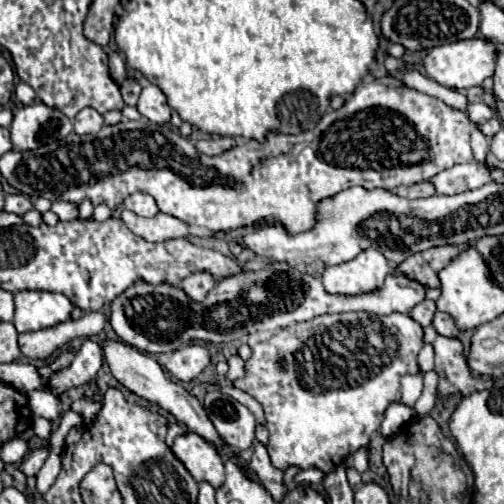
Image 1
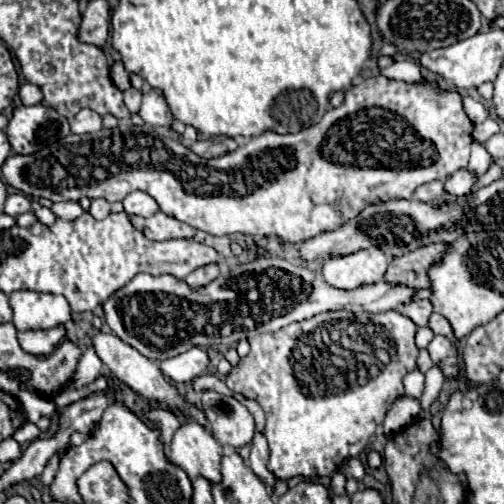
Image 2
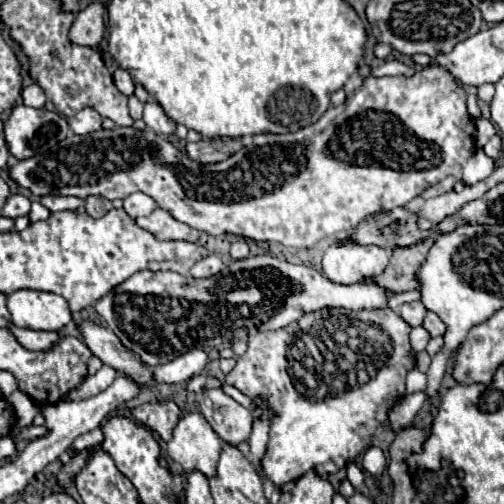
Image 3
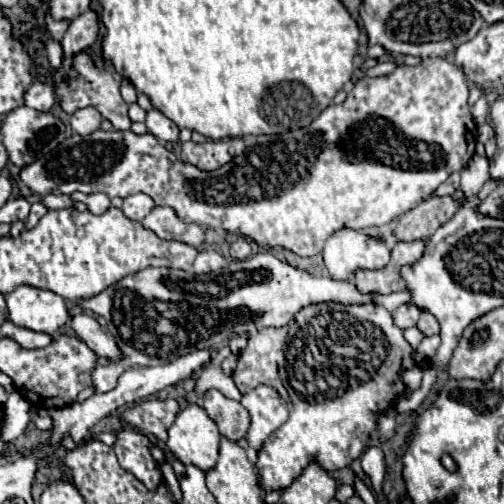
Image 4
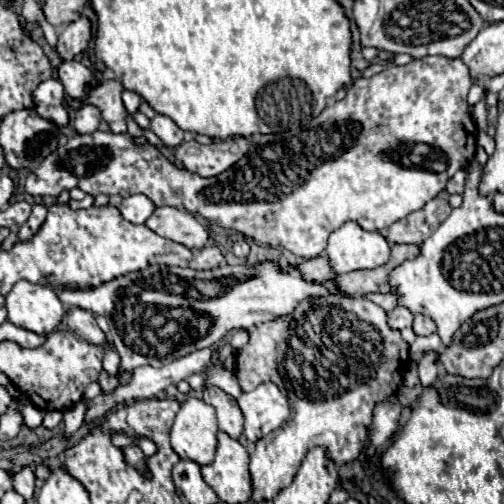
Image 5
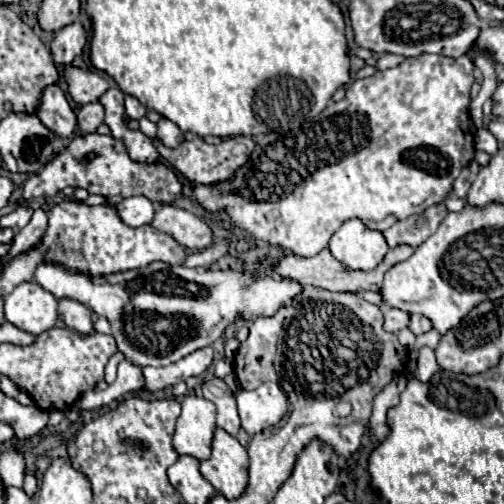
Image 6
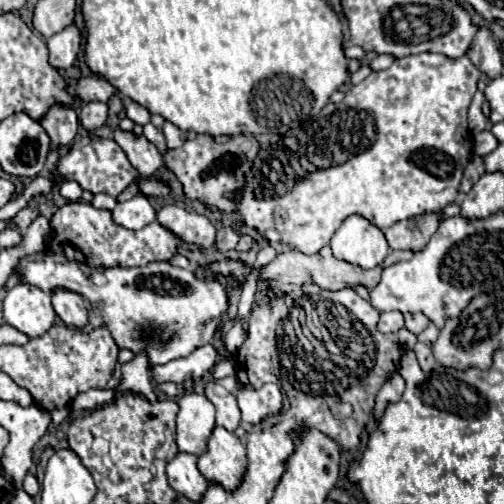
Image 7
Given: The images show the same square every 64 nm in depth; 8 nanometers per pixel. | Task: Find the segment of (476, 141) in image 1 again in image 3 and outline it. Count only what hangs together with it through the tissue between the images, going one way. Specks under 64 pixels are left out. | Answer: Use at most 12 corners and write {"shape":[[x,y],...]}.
{"shape":[[476,148],[462,170],[466,184],[490,176],[494,160]]}

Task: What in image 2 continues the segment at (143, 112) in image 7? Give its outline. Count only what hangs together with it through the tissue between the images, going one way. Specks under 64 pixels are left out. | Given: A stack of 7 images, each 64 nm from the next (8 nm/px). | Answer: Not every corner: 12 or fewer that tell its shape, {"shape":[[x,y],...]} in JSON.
{"shape":[[114,62],[110,72],[120,90],[130,88],[130,76],[122,62]]}

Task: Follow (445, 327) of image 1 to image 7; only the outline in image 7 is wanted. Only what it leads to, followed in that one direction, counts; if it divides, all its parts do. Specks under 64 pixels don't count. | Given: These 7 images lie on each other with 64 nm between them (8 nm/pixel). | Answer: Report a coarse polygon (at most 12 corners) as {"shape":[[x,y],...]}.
{"shape":[[404,314],[406,328],[420,334],[430,324],[424,314]]}

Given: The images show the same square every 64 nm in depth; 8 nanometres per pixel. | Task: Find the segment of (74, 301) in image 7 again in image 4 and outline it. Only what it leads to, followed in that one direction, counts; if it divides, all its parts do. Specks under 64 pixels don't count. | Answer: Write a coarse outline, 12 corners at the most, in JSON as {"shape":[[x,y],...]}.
{"shape":[[78,314],[72,328],[96,356],[120,360],[120,348],[94,316]]}

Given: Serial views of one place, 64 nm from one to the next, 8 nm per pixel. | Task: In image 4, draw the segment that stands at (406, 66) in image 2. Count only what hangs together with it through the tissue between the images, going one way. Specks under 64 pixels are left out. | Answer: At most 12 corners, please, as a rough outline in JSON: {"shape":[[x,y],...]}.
{"shape":[[378,62],[368,68],[368,76],[386,76],[396,70],[392,62]]}

